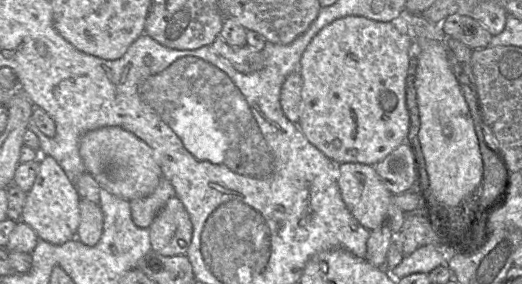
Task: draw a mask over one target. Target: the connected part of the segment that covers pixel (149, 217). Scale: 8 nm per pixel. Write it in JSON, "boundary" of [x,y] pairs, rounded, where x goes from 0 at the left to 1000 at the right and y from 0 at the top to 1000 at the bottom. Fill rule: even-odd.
{"boundary":[[[310,623],[291,683],[247,708],[253,778],[266,803],[285,806],[320,708],[333,690],[337,680],[331,651]]]}

